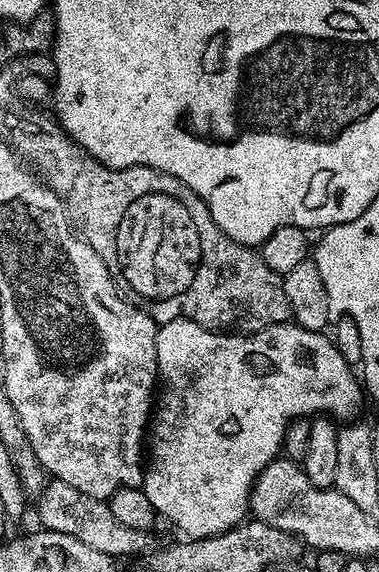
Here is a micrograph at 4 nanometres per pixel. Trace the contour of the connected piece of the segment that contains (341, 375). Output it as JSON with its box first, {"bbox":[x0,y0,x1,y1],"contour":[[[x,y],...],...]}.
{"bbox":[143,317,363,539],"contour":[[[176,317],[171,319],[167,323],[158,325],[157,327],[157,338],[155,339],[155,355],[157,356],[157,379],[159,382],[159,388],[155,393],[155,408],[151,413],[151,432],[147,437],[147,464],[143,469],[143,488],[147,499],[151,499],[151,507],[157,512],[158,518],[170,521],[175,528],[178,529],[178,534],[184,535],[189,539],[196,539],[198,537],[218,537],[220,533],[226,533],[228,529],[233,529],[236,525],[242,524],[246,520],[247,514],[250,512],[249,508],[249,492],[253,490],[253,485],[257,482],[257,477],[261,474],[272,461],[278,460],[279,454],[282,452],[283,446],[285,444],[285,432],[287,427],[298,419],[309,419],[314,415],[328,415],[334,419],[342,419],[341,417],[347,417],[343,419],[353,419],[357,412],[361,409],[361,393],[363,397],[363,385],[359,380],[358,374],[355,372],[354,366],[350,364],[347,359],[343,359],[343,355],[337,350],[334,342],[330,340],[324,332],[315,329],[304,329],[303,326],[296,323],[286,323],[283,325],[268,325],[266,329],[258,329],[256,333],[246,333],[242,335],[237,331],[218,331],[215,329],[208,329],[203,327],[199,323],[195,323],[191,319],[186,317]]]}

